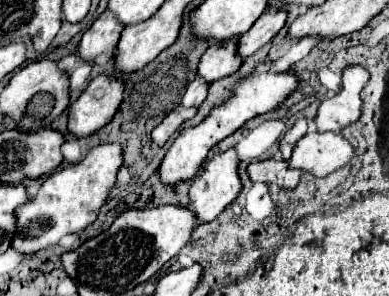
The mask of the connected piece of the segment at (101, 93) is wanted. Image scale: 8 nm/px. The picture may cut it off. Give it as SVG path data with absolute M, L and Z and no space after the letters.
M111 75L95 77L71 105L67 131L75 137L93 135L113 119L119 101L123 101L123 83Z

